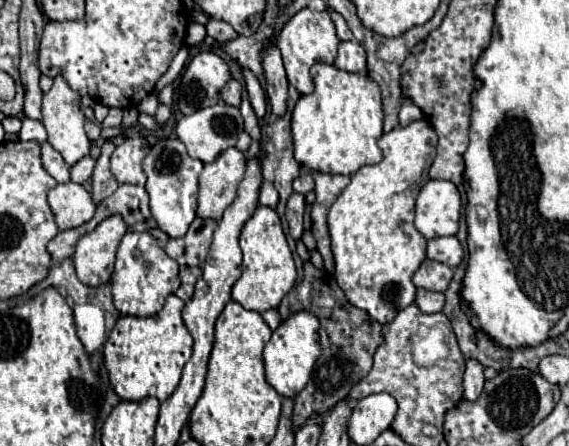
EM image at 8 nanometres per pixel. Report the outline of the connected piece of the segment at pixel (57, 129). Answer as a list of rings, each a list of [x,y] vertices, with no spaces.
[[[63,77],[53,79],[53,87],[43,95],[43,127],[47,129],[49,143],[55,151],[61,153],[67,165],[75,165],[81,157],[89,155],[89,139],[85,135],[85,115],[83,115],[83,105],[81,105],[81,95],[75,93]]]

